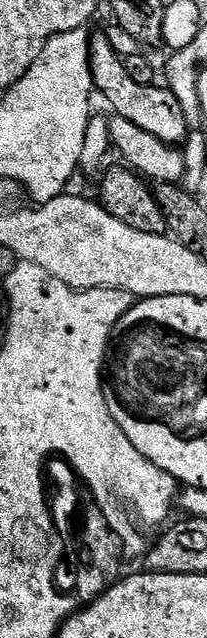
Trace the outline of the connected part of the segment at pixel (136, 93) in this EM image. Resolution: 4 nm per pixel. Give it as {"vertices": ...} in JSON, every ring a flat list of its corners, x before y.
{"vertices":[[105,34,92,35,89,44,89,67,93,77,93,85,98,95,109,101,112,113,123,120,131,120,131,124,136,124,138,128,143,128,143,132,151,132,159,140,170,144,184,143,191,130,191,123,183,116,183,108,179,108,179,100,175,100,172,90,162,88,157,90,153,86,140,86,127,76,122,55,117,55,115,47,109,43,109,38]]}

